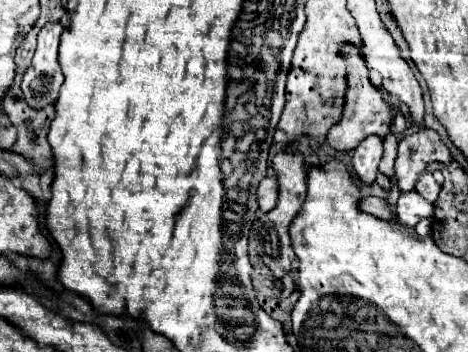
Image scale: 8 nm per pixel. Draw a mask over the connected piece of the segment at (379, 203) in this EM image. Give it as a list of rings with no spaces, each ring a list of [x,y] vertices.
[[[364,197],[364,201],[360,201],[360,209],[362,209],[364,213],[382,217],[382,219],[386,219],[386,221],[392,221],[392,219],[394,219],[394,213],[390,211],[388,201],[386,201],[386,199],[380,199],[380,197]]]

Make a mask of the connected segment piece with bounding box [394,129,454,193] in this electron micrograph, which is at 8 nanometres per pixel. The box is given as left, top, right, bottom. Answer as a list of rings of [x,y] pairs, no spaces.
[[[420,129],[412,135],[406,135],[398,145],[398,157],[394,175],[398,179],[398,187],[402,193],[410,191],[420,173],[426,171],[426,167],[432,163],[452,163],[452,151],[444,145],[440,135],[432,129]]]

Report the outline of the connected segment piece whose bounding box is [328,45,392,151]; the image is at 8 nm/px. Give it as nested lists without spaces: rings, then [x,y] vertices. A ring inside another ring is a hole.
[[[344,45],[342,53],[344,53],[346,67],[348,67],[348,75],[346,75],[346,81],[348,81],[346,105],[344,105],[342,121],[338,125],[334,125],[334,129],[330,129],[330,133],[328,133],[328,143],[334,149],[338,149],[338,151],[352,151],[368,135],[380,135],[380,137],[384,137],[390,131],[390,127],[392,127],[392,109],[386,103],[382,91],[370,83],[368,67],[366,67],[364,57],[360,55],[358,45]]]

